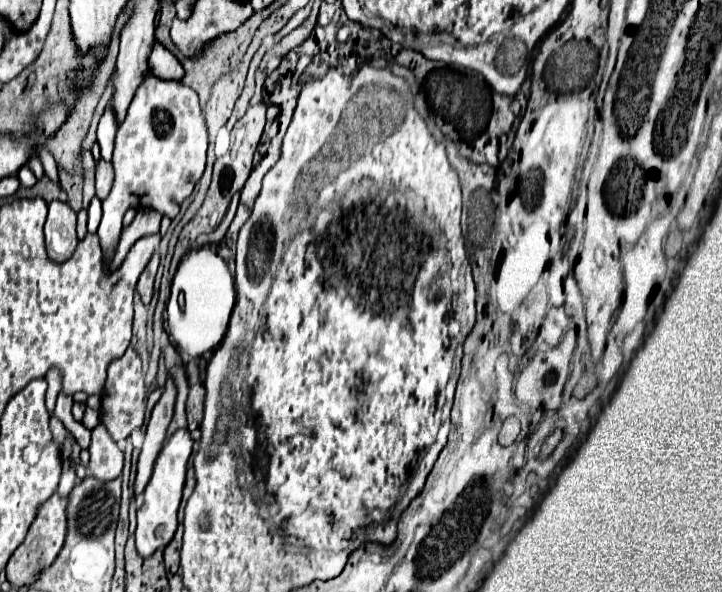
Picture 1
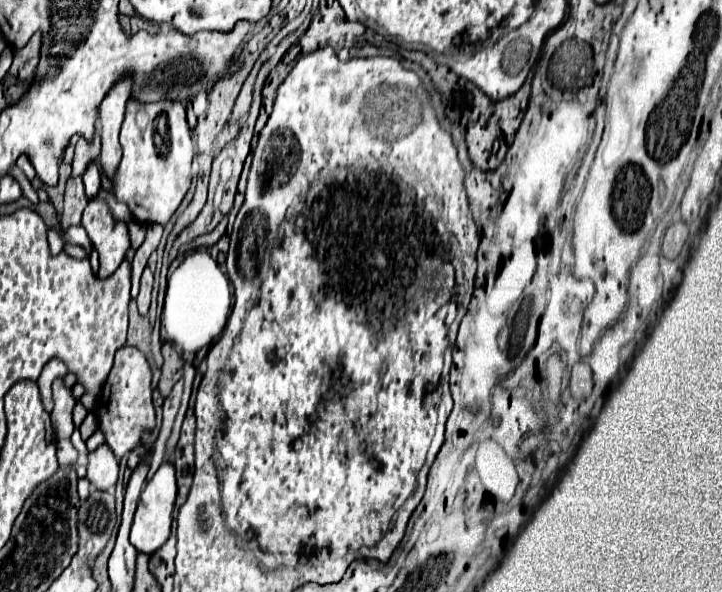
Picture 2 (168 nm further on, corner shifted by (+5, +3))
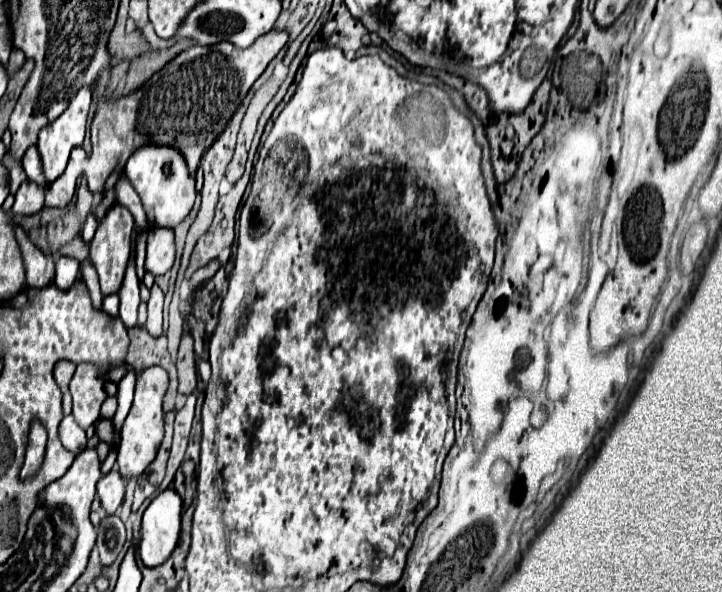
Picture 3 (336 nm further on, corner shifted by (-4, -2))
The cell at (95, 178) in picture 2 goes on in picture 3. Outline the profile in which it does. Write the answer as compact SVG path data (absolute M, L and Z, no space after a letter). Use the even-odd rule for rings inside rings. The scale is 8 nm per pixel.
M90 212L88 218L86 218L86 222L84 222L84 226L82 226L82 238L84 238L86 242L92 240L94 232L96 232L96 226L98 226L98 220L96 220L96 216L92 216L92 212Z

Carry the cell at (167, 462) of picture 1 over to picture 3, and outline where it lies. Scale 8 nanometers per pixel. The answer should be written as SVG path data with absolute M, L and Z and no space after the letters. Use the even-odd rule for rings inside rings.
M172 488L160 492L144 510L138 552L146 566L160 566L176 548L180 536L180 512L182 498Z

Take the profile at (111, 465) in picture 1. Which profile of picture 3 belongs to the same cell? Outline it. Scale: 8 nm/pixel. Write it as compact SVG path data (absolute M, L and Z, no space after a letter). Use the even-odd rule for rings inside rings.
M116 468L98 480L98 496L100 496L102 506L106 508L108 514L114 514L118 510L118 506L122 504L124 478L120 476L120 472L116 472Z

